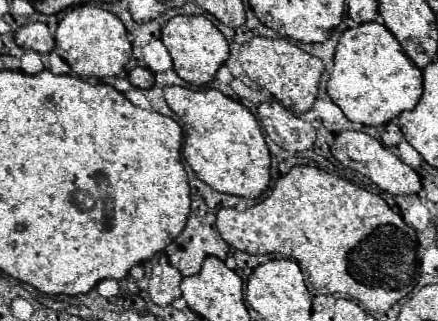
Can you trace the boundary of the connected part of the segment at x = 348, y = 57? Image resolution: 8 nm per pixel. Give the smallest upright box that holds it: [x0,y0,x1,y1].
[326,22,422,126]

